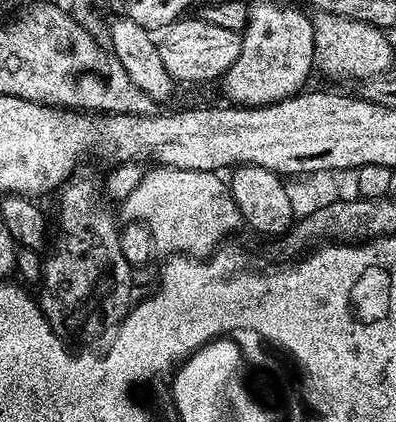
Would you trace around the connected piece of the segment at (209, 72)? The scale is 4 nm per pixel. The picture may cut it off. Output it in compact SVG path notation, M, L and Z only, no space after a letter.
M180 19L172 25L166 26L158 34L157 44L161 55L161 63L164 64L169 75L176 82L182 81L215 81L222 78L223 73L237 63L237 55L241 55L240 34L228 31L226 27L217 27L213 23L202 19L187 21Z

